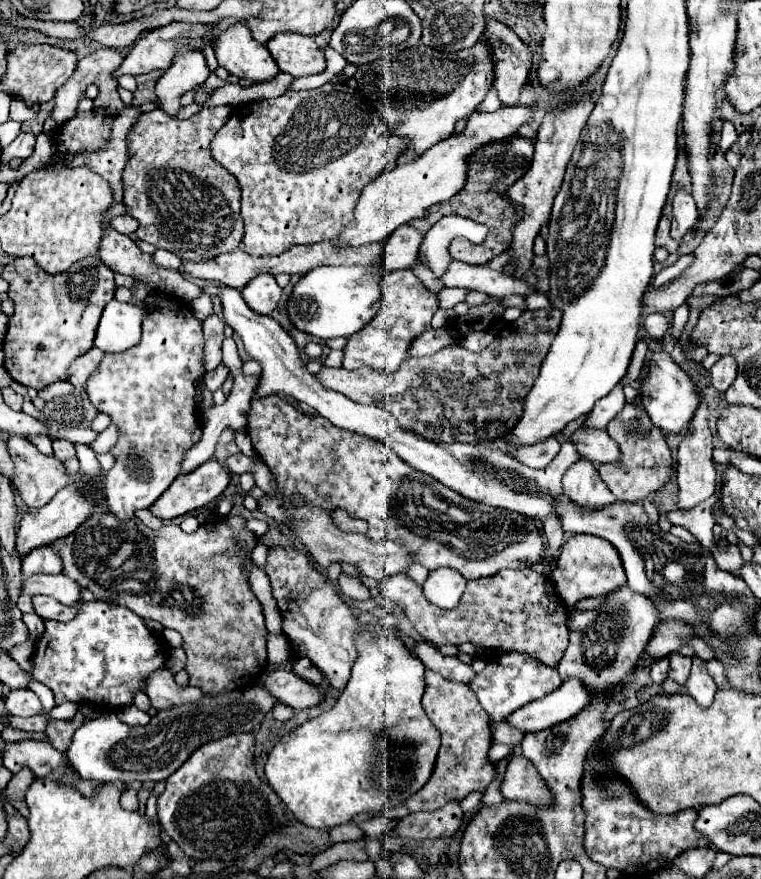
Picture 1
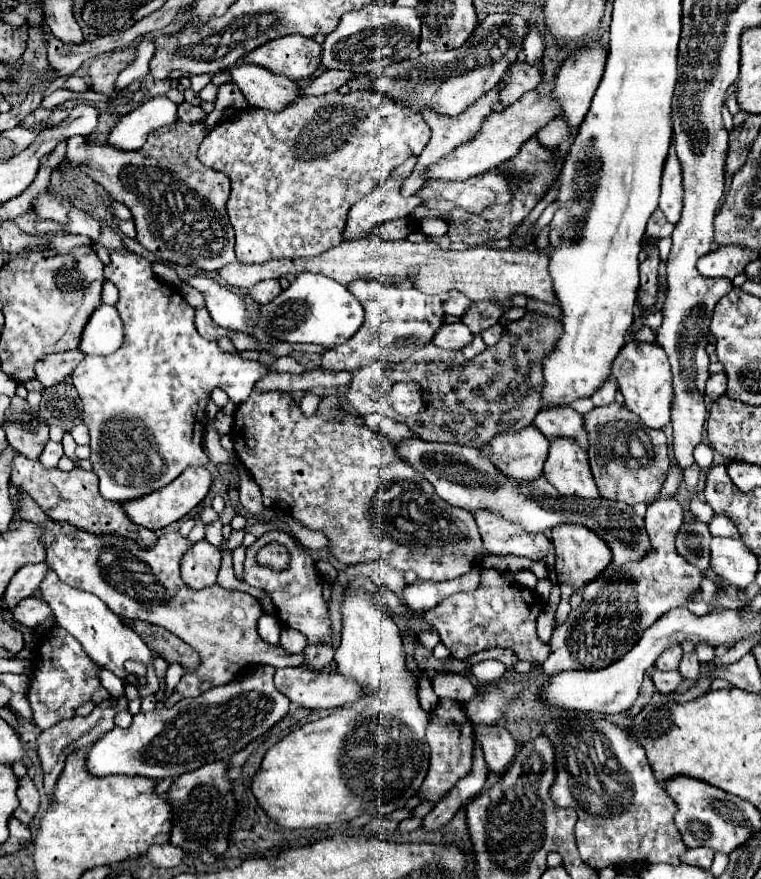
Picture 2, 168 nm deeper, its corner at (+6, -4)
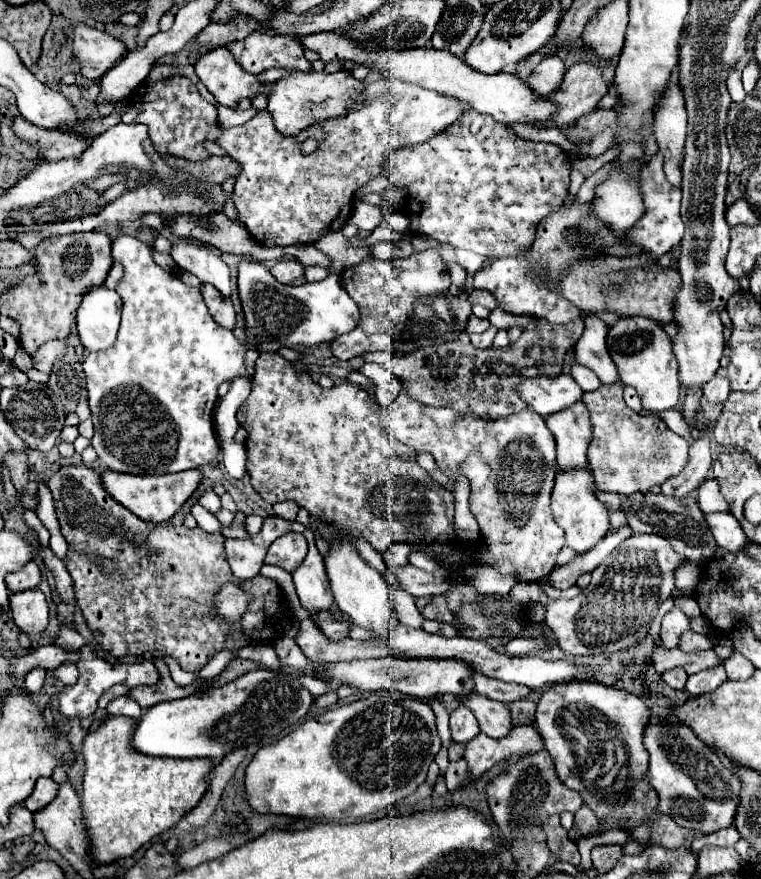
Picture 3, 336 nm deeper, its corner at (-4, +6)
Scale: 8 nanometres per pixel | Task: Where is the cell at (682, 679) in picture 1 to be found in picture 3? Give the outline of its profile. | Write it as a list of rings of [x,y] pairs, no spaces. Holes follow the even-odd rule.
[[[673,607],[661,623],[661,643],[665,649],[675,649],[679,645],[679,639],[685,631],[689,631],[689,617],[679,609]]]

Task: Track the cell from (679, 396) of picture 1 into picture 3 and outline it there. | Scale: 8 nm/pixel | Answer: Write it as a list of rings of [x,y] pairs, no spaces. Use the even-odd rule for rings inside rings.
[[[647,317],[619,319],[619,323],[609,329],[607,347],[611,359],[619,369],[619,379],[623,381],[623,385],[631,385],[637,389],[647,411],[663,413],[677,407],[681,393],[681,385],[677,379],[677,361],[671,349],[671,339],[657,321]]]

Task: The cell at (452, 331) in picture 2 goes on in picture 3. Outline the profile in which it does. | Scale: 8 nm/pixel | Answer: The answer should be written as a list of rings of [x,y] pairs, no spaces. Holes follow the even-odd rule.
[[[471,315],[469,317],[469,325],[467,325],[467,333],[483,333],[483,331],[487,331],[489,329],[489,319],[477,319],[475,315]]]

